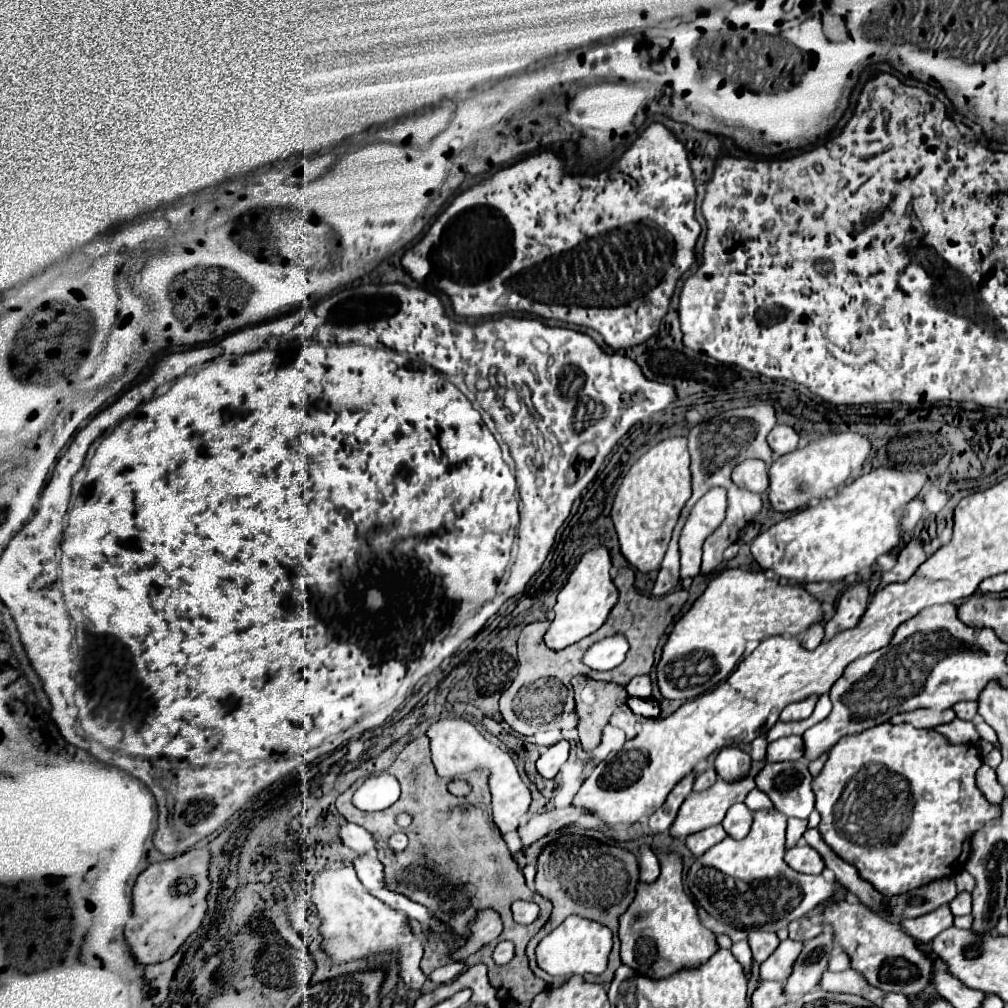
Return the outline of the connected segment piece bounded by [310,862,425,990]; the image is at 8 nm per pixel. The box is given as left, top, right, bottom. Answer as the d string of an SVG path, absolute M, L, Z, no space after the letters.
M332 862L328 868L324 868L316 876L314 886L310 890L310 904L316 906L316 916L320 918L318 934L322 936L322 952L330 958L332 964L354 962L356 958L370 960L376 956L396 956L398 974L402 981L411 989L421 989L425 975L420 969L423 957L420 938L412 934L405 914L392 910L390 906L386 906L364 890L360 880L356 878L352 864Z

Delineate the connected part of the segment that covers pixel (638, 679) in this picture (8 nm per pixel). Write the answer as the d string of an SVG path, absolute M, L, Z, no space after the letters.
M634 676L634 678L626 684L626 692L628 692L628 696L648 698L648 696L650 696L650 692L652 692L650 678L648 678L648 676Z

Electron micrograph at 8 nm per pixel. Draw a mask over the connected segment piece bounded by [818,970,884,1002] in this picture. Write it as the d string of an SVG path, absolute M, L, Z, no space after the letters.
M826 970L822 974L822 980L818 984L818 988L826 990L826 992L846 992L846 994L858 994L870 1002L880 1002L884 992L870 986L860 972L856 970L844 970L844 972L830 972Z

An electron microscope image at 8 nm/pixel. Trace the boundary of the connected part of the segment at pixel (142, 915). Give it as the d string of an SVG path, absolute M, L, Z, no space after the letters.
M206 848L190 850L168 862L152 864L138 876L132 890L132 918L124 926L124 936L130 954L140 964L156 964L168 960L200 926L206 912L206 894L210 890L208 860L210 852Z

